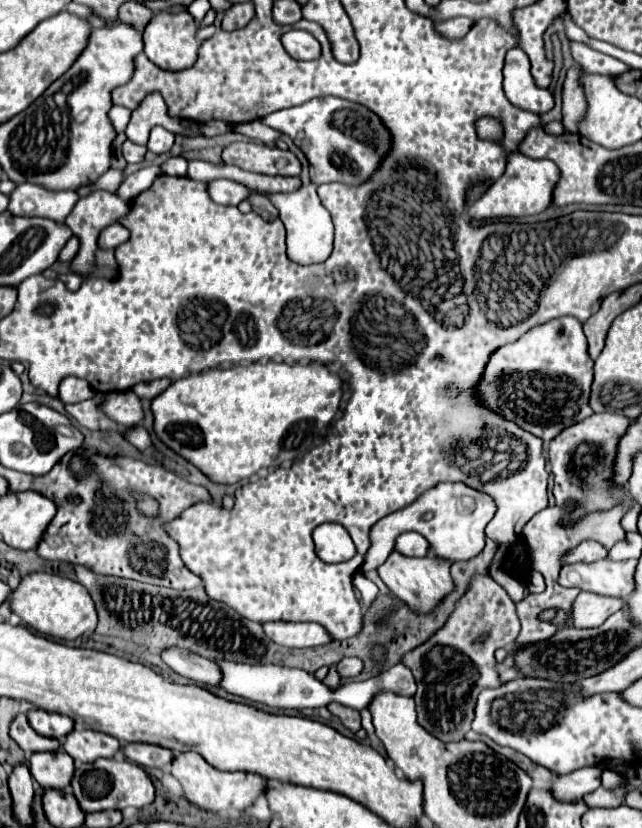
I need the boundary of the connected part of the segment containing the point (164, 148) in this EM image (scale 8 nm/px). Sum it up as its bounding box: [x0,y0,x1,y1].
[147,126,175,154]

